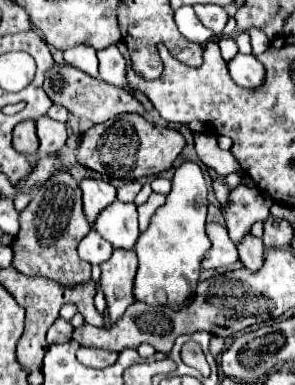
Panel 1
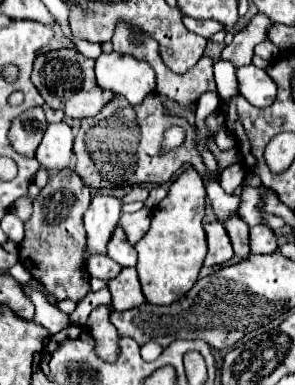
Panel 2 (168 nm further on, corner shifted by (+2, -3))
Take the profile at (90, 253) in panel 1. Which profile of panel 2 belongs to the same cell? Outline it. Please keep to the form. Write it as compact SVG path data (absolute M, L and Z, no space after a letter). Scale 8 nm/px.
M90 255L88 257L88 273L90 273L90 277L110 281L120 271L122 271L122 267L118 267L118 263L114 263L108 255Z

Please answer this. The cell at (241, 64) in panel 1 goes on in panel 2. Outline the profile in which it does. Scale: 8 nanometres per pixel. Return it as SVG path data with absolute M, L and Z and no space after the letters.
M246 65L236 69L240 95L256 107L268 107L276 99L276 83L270 75L254 65Z

